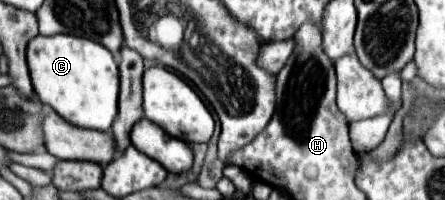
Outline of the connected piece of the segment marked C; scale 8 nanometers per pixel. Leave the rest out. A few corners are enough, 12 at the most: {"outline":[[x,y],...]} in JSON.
{"outline":[[30,40],[34,94],[74,126],[108,132],[118,64],[94,40]]}

